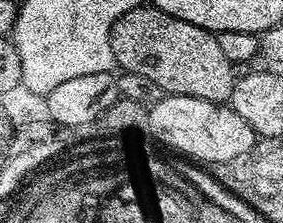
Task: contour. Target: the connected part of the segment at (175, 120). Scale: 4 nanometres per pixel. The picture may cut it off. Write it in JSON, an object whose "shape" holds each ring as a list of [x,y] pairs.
{"shape":[[[163,94],[159,103],[148,109],[148,131],[179,156],[189,157],[202,165],[213,165],[240,158],[252,150],[256,136],[252,125],[228,105],[196,97]]]}

